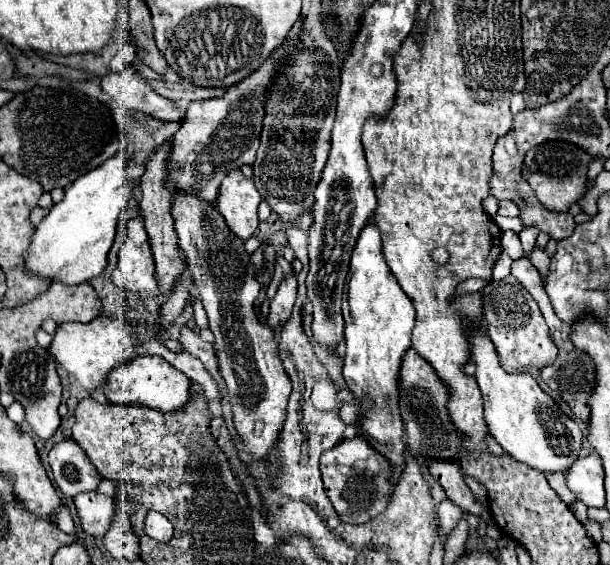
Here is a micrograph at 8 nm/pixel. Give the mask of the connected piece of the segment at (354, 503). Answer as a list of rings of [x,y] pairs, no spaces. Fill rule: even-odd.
[[[363,437],[343,439],[339,445],[325,451],[321,455],[321,477],[327,497],[343,523],[367,523],[385,511],[393,495],[393,473],[389,461],[371,449]]]

